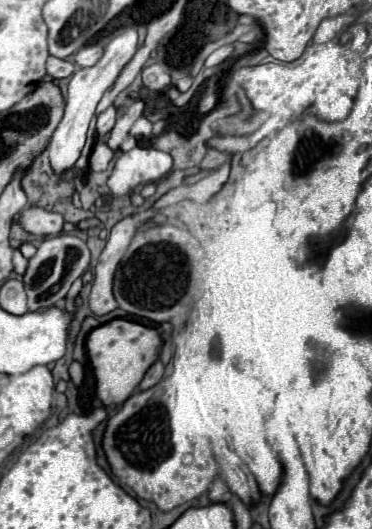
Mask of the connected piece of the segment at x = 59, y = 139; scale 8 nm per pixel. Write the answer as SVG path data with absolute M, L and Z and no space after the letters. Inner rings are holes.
M129 28L123 34L115 36L105 46L105 54L101 56L101 60L95 66L91 66L91 68L79 68L71 76L69 88L67 88L67 100L65 100L65 114L63 114L63 120L59 122L59 126L53 132L51 142L49 142L49 160L51 160L51 166L53 166L53 170L57 174L61 174L61 172L65 172L65 170L69 170L69 168L75 166L75 162L77 162L77 158L81 154L81 148L85 144L89 122L95 116L95 108L97 108L103 92L113 86L113 82L117 80L117 76L121 74L121 70L125 68L125 64L135 56L137 48L139 48L137 30Z

